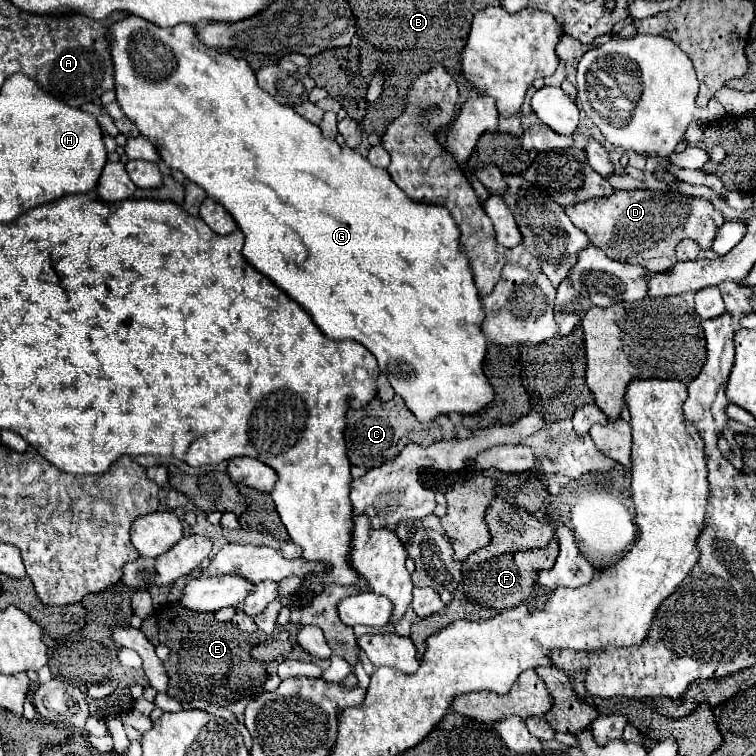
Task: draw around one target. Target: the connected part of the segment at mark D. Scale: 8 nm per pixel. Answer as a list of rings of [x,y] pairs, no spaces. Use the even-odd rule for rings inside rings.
[[[615,190],[611,196],[587,200],[565,212],[571,222],[589,236],[589,242],[601,248],[611,260],[639,264],[651,272],[663,272],[678,261],[675,246],[683,238],[695,240],[703,250],[709,250],[717,230],[727,220],[725,214],[705,198],[661,190]]]

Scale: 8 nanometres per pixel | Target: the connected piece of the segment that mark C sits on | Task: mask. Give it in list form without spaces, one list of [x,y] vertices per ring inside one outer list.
[[[375,396],[371,404],[367,404],[365,408],[347,412],[345,442],[347,442],[347,456],[353,466],[373,468],[387,460],[393,460],[409,442],[427,446],[449,438],[455,438],[455,426],[447,416],[437,416],[431,422],[419,422],[413,416],[413,412],[409,412],[401,396],[395,396],[389,402],[383,402],[379,396]]]

